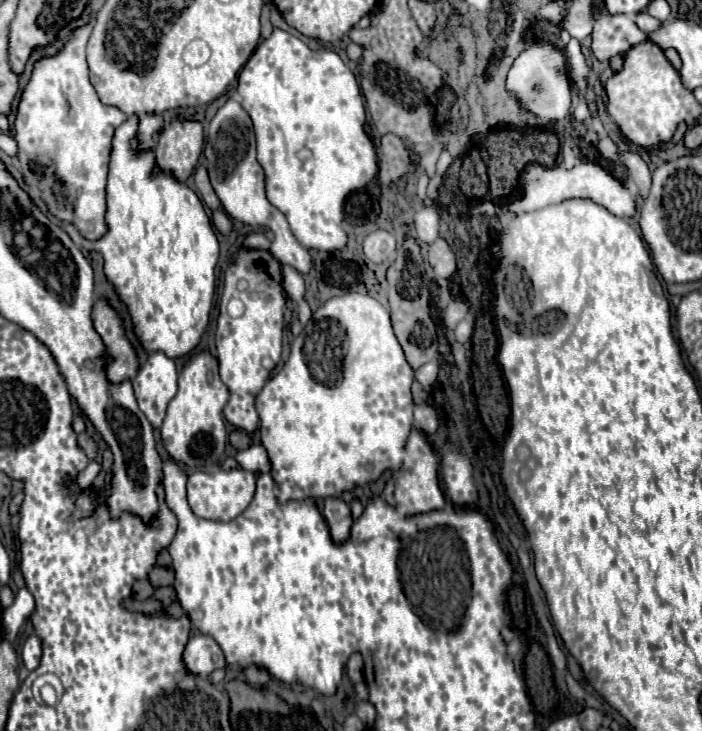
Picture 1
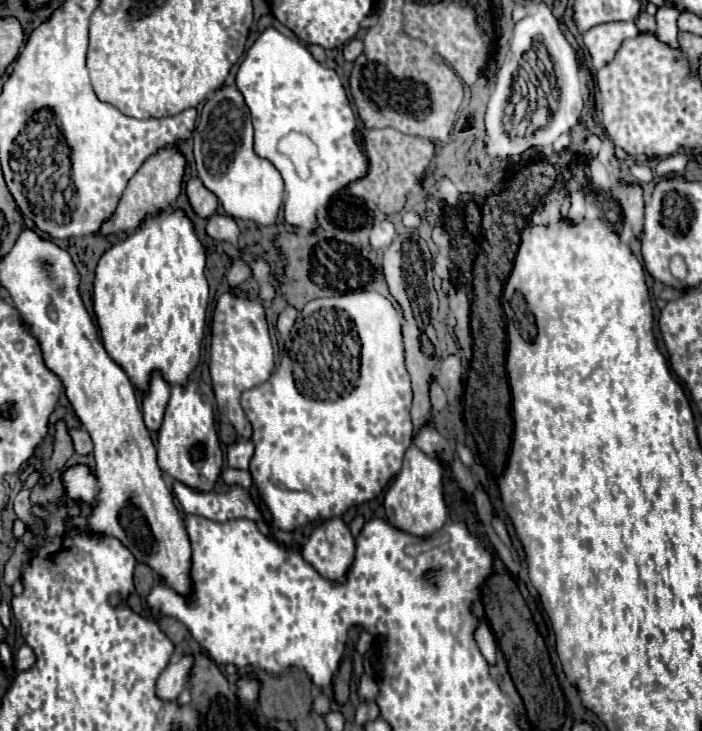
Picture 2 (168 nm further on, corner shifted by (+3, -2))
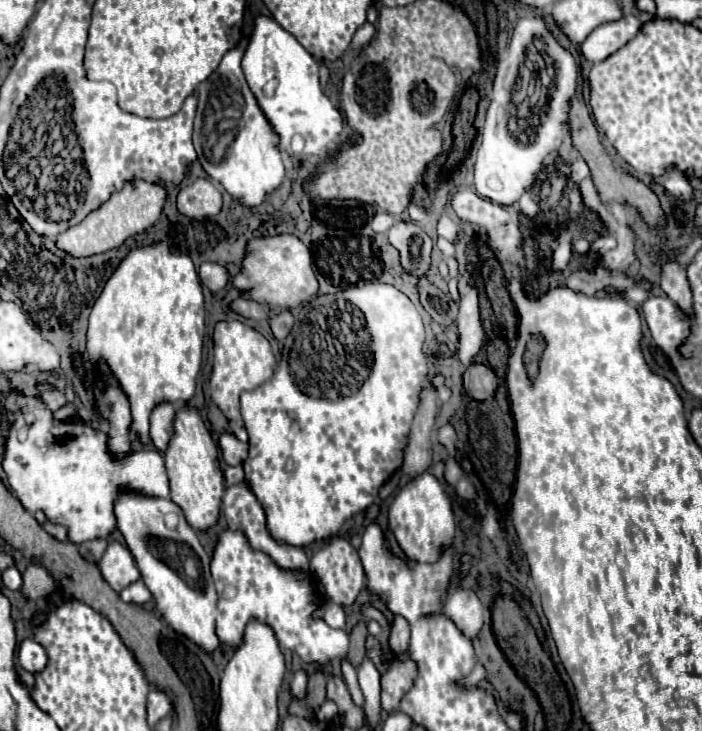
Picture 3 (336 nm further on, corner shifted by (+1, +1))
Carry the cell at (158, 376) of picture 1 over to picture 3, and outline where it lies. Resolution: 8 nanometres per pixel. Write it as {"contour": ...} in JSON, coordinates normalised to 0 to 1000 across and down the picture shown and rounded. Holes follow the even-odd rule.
{"contour":[[[229,550],[215,564],[215,585],[212,596],[218,607],[232,618],[238,613],[241,596],[244,596],[244,577],[249,569],[249,555],[244,550]]]}

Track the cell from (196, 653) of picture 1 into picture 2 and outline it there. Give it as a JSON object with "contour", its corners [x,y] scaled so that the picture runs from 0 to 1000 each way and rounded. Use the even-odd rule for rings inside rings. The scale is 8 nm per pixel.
{"contour":[[[269,891],[246,902],[224,929],[224,953],[229,959],[249,959],[252,951],[266,940],[272,912],[275,912],[275,899],[269,896]]]}

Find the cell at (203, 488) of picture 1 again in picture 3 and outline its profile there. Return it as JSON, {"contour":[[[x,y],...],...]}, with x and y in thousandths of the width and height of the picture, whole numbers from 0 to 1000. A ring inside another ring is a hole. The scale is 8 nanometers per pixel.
{"contour":[[[16,539],[13,558],[21,564],[21,580],[13,585],[4,643],[13,651],[16,670],[30,684],[38,700],[61,698],[73,714],[95,720],[98,741],[115,744],[121,739],[150,736],[158,731],[158,725],[164,722],[161,684],[172,668],[187,668],[192,673],[204,673],[226,681],[241,679],[241,657],[235,648],[229,621],[224,616],[192,616],[181,621],[175,629],[164,629],[164,624],[158,624],[152,616],[150,591],[135,588],[132,583],[115,575],[78,577],[73,572],[73,561],[58,547],[38,544],[33,539]]]}

